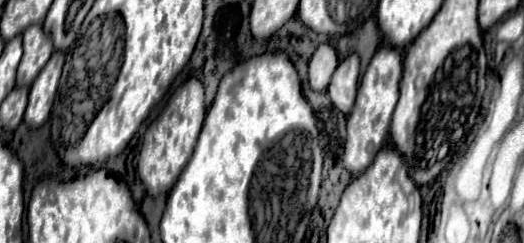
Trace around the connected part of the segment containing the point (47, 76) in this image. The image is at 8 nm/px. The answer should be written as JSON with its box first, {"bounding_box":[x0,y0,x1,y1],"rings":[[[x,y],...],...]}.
{"bounding_box":[25,50,65,128],"rings":[[[55,50],[49,62],[45,64],[45,68],[37,74],[37,80],[33,80],[31,90],[29,90],[29,104],[25,110],[27,126],[39,128],[47,120],[55,94],[57,94],[63,64],[65,64],[65,52]]]}

